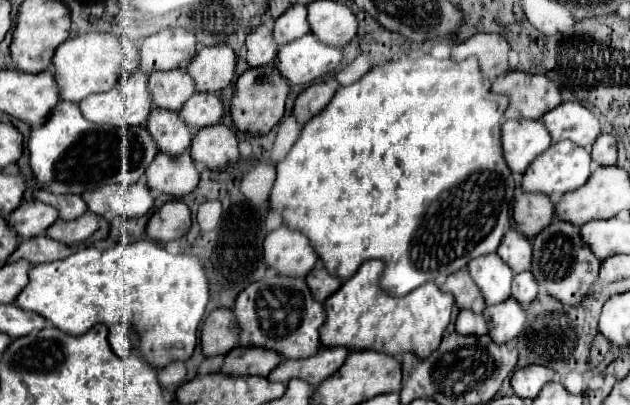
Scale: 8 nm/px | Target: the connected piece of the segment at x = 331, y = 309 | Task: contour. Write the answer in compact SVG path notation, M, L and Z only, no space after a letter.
M366 260L356 274L324 302L326 322L320 328L320 340L330 348L346 346L348 350L380 350L390 356L412 352L418 358L426 358L442 340L450 322L454 298L452 294L440 292L432 282L422 284L408 296L392 298L378 286L382 270L384 264L380 260Z

